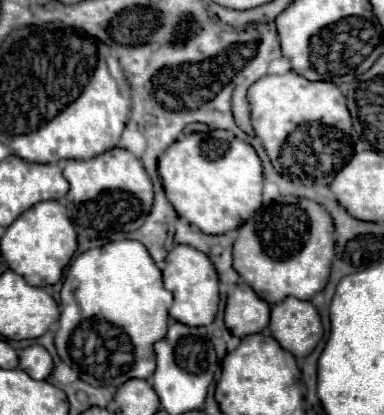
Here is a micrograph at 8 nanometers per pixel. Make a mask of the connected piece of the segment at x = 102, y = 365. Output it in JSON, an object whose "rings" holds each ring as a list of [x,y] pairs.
{"rings":[[[116,240],[102,248],[92,248],[74,258],[68,268],[62,292],[62,314],[54,334],[58,356],[92,386],[120,386],[132,378],[150,378],[156,368],[154,342],[166,336],[168,308],[172,294],[164,288],[162,272],[154,264],[146,246],[138,240]]]}

